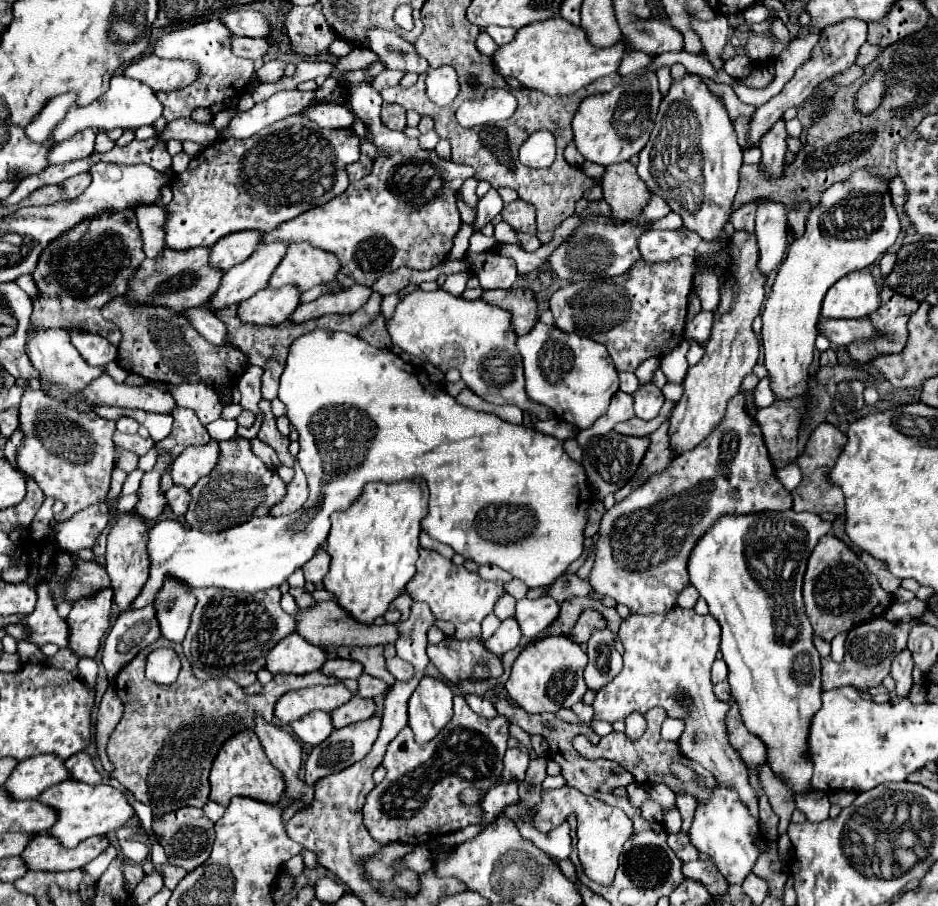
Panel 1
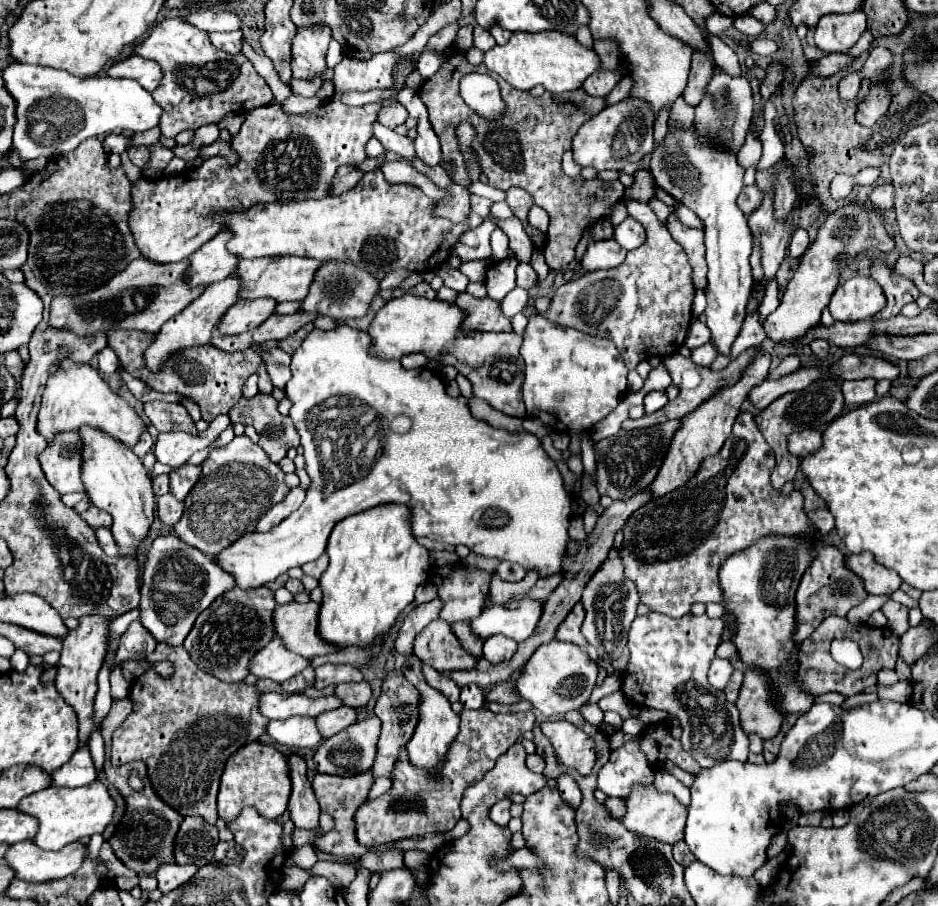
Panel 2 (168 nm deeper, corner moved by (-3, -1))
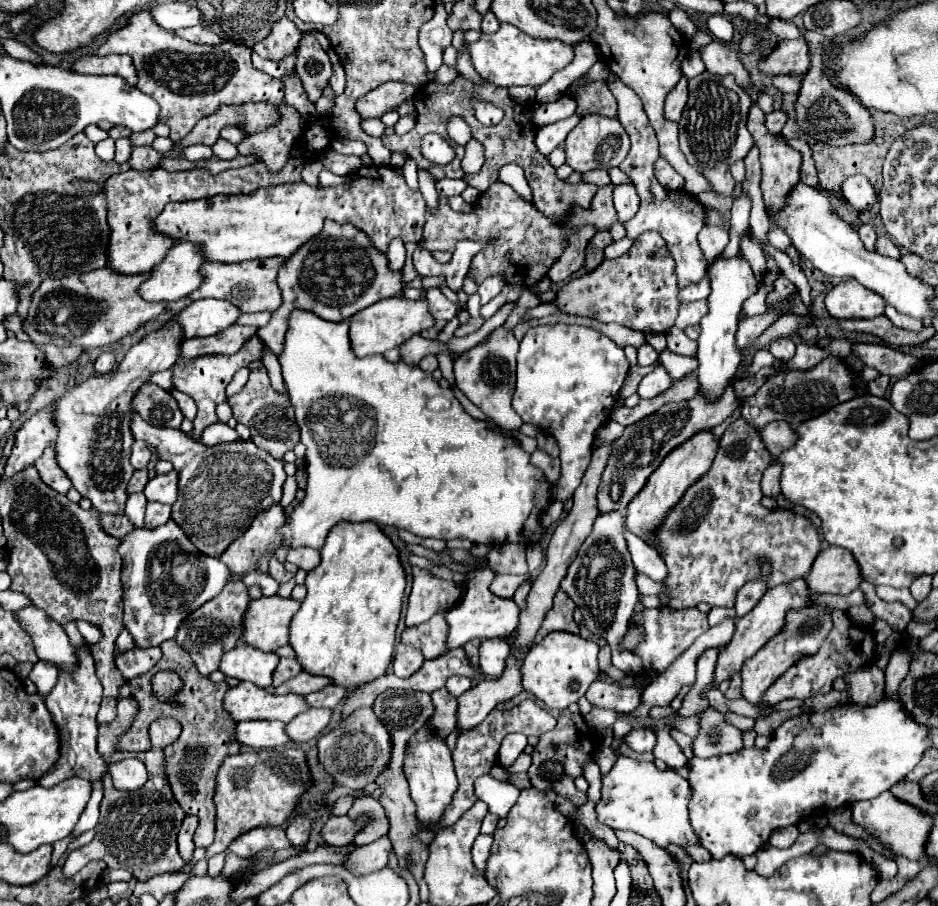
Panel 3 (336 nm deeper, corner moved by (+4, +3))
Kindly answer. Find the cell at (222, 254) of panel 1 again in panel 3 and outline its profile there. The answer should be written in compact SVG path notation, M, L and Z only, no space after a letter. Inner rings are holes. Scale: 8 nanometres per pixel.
M176 244L166 254L166 258L152 268L152 276L140 286L140 296L144 296L144 300L150 302L158 302L158 300L174 302L178 298L190 296L204 282L204 274L200 272L202 266L204 266L204 256L196 252L196 244Z

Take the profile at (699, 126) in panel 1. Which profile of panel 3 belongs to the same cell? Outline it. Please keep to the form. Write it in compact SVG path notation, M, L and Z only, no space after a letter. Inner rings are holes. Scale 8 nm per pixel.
M722 254L714 258L714 262L708 268L710 276L710 296L708 296L708 312L700 320L702 334L698 338L698 382L700 382L700 394L704 394L708 400L716 400L722 396L724 388L732 384L732 376L736 374L736 368L740 364L740 350L736 348L736 330L738 330L738 316L742 312L742 304L748 296L756 292L756 278L750 270L750 264L740 258L724 258Z

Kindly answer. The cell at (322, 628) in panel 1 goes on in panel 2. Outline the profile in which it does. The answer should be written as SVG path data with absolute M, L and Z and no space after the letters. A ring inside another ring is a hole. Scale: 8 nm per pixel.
M291 602L275 608L273 612L275 634L283 640L287 650L303 658L337 652L337 648L331 648L331 644L323 644L323 640L319 640L317 614L319 614L319 604L315 602L305 602L305 604Z

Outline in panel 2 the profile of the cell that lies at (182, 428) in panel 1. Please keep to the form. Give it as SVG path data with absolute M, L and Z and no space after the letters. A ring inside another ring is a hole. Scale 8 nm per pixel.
M147 402L145 404L145 414L149 422L159 430L159 432L189 432L197 434L195 422L191 416L187 416L187 410L175 402Z

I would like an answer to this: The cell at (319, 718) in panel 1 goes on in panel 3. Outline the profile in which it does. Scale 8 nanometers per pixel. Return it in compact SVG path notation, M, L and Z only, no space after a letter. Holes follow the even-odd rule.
M246 720L236 728L236 740L244 746L254 748L276 748L290 744L288 734L284 732L284 724L280 720Z

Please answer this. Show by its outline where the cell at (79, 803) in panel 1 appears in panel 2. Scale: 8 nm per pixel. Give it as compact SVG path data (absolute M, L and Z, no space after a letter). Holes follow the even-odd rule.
M95 780L95 782L81 786L81 788L53 788L53 786L49 786L45 790L39 790L35 794L23 798L19 802L17 810L37 818L39 830L37 830L37 836L33 838L33 844L37 848L59 850L59 848L63 848L63 844L75 842L81 836L93 836L95 832L103 832L105 826L113 818L115 802L109 796L103 782Z

